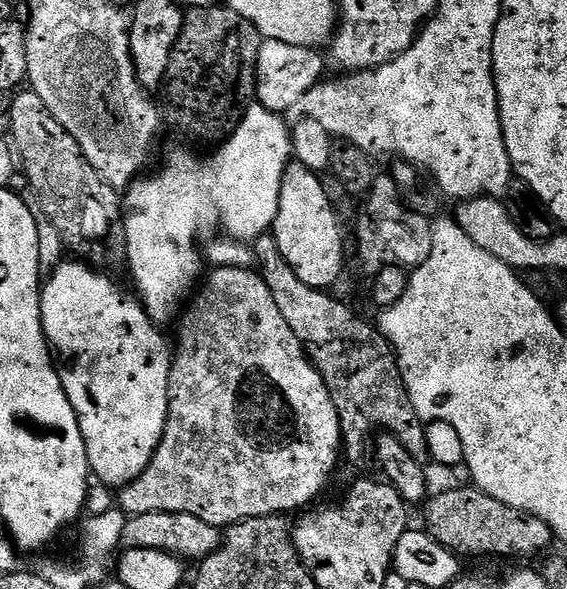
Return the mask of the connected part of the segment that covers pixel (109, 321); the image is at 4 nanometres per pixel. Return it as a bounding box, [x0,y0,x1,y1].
[39,260,172,488]

